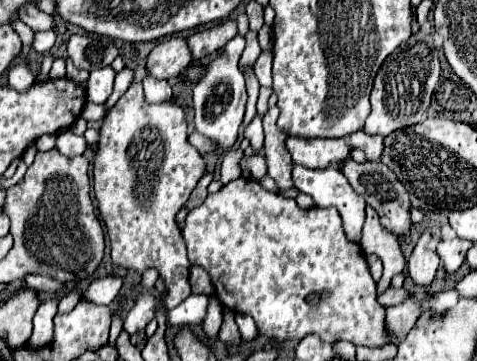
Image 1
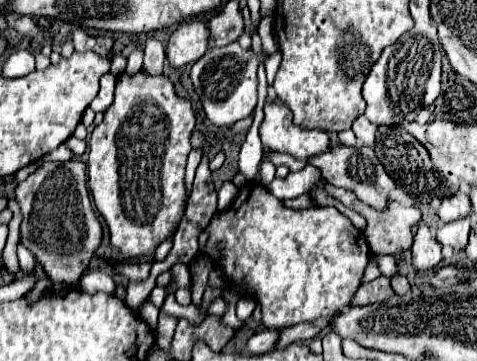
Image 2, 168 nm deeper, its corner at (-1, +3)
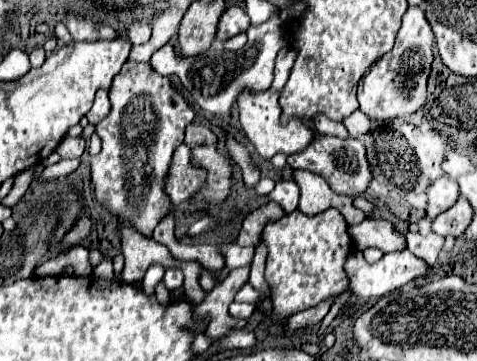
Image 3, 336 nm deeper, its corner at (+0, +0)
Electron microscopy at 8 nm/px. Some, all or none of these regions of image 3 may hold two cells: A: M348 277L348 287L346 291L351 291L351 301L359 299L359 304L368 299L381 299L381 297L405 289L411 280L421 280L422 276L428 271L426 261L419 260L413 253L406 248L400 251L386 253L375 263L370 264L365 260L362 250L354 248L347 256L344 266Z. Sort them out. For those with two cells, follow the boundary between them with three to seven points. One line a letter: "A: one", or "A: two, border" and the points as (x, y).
A: one

